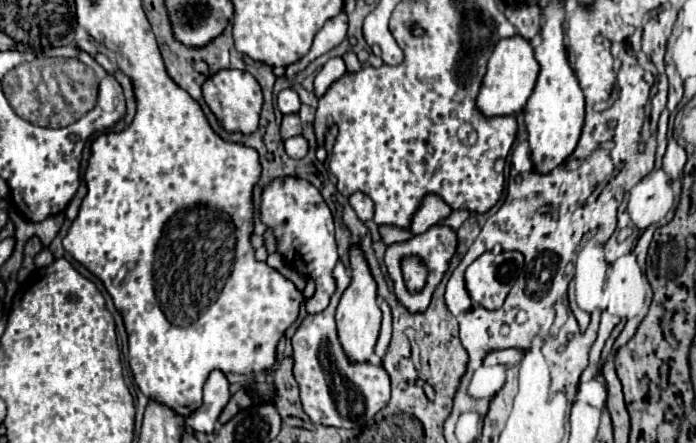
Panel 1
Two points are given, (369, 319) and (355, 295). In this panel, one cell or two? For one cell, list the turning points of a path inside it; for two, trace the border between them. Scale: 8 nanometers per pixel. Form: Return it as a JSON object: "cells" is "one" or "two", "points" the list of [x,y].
{"cells":"one","points":[[373,317]]}

